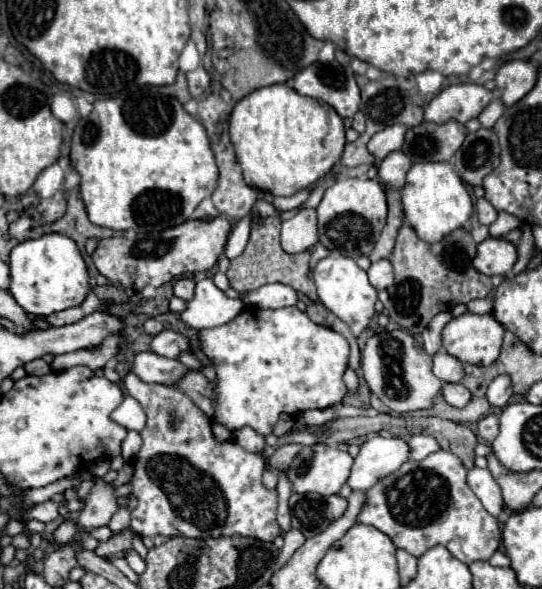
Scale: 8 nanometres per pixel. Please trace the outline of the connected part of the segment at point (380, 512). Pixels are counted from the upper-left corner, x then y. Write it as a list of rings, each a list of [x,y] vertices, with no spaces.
[[[445,451],[431,453],[423,461],[409,459],[397,473],[383,477],[373,489],[367,489],[357,523],[383,531],[397,549],[405,549],[413,557],[421,557],[427,549],[443,545],[465,565],[481,559],[487,561],[501,543],[497,519],[485,513],[481,501],[467,487],[467,469],[459,457],[445,455]]]

